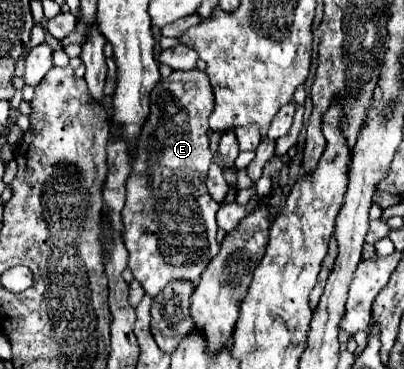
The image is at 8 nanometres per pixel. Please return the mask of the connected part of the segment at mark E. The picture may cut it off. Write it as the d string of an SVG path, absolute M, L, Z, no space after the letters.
M201 69L173 71L167 79L161 79L151 95L151 115L147 117L137 143L137 155L131 163L131 175L127 181L127 203L123 207L123 243L129 251L129 269L151 297L155 297L167 285L167 281L173 281L175 277L199 283L203 269L219 251L219 243L215 239L215 213L219 211L219 203L211 199L205 185L207 171L213 161L207 135L207 119L211 111L213 89L207 73Z

